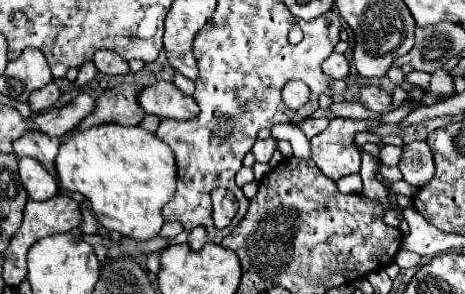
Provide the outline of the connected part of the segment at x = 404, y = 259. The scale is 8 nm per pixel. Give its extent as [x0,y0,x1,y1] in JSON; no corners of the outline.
[394,250,422,270]

